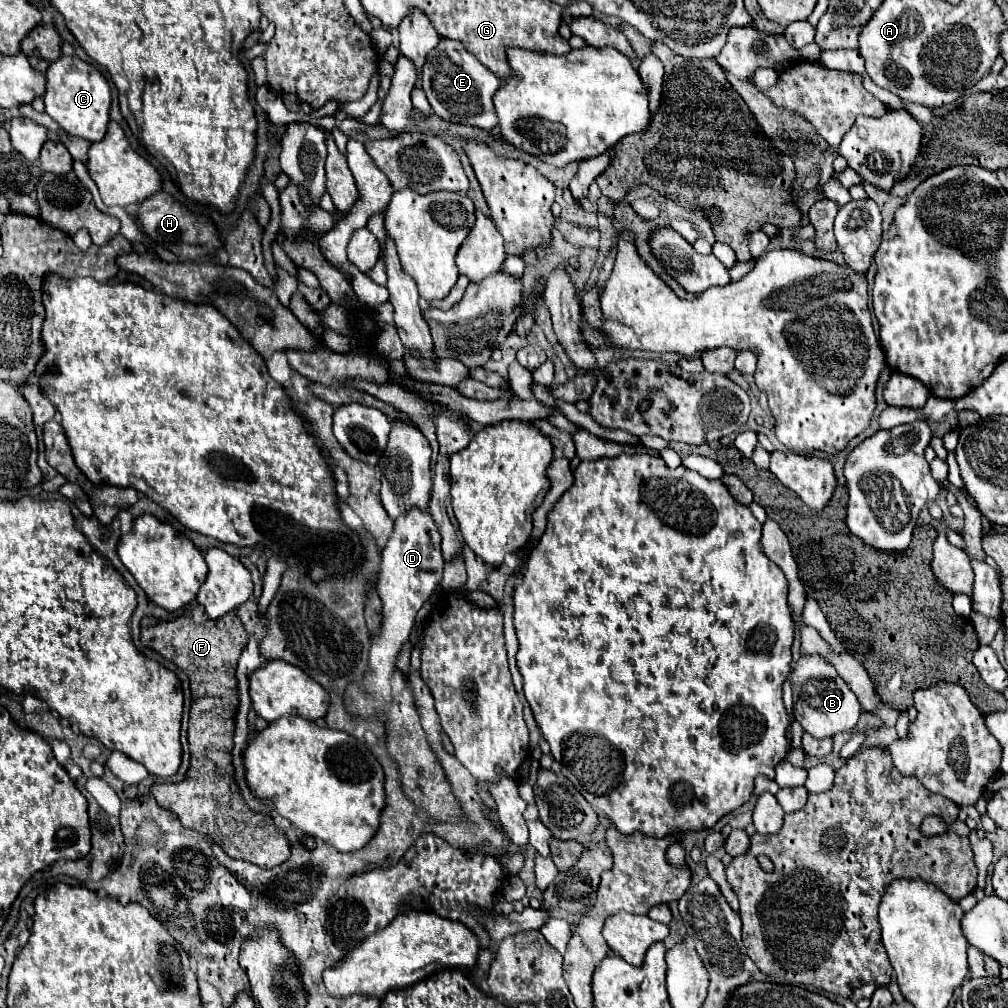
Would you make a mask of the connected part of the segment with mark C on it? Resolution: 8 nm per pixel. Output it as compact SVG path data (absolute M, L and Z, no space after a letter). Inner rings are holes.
M61 56L59 60L51 62L47 70L47 92L43 100L45 112L57 120L67 134L85 138L89 142L103 140L109 124L111 88L107 78L93 64L87 64L77 56Z

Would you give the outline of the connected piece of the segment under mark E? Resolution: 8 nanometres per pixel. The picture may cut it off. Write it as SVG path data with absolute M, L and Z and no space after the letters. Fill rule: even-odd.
M441 38L441 42L429 54L427 64L423 66L421 82L427 100L439 118L455 124L479 126L485 130L491 130L499 124L493 108L493 94L499 90L501 80L489 68L485 68L473 54L469 54L461 42Z

